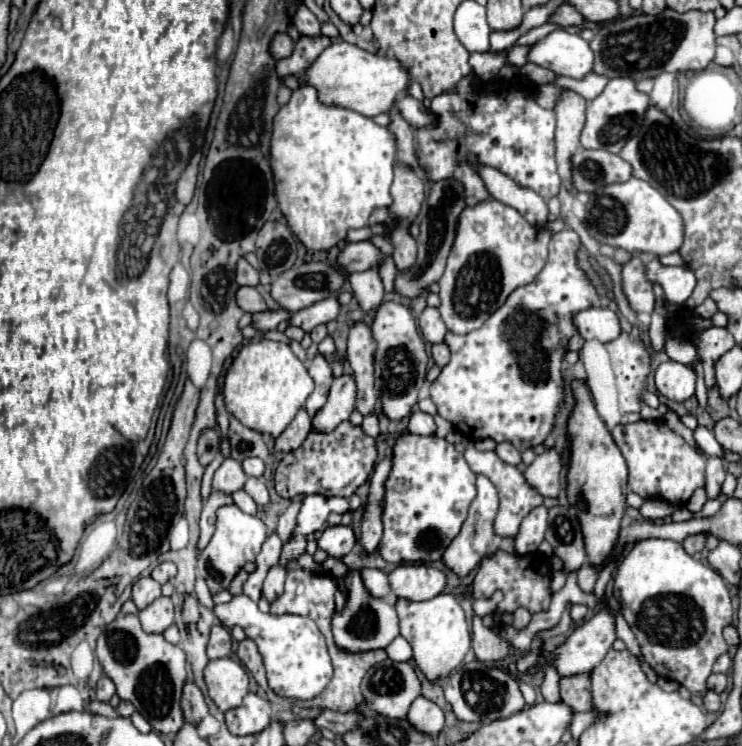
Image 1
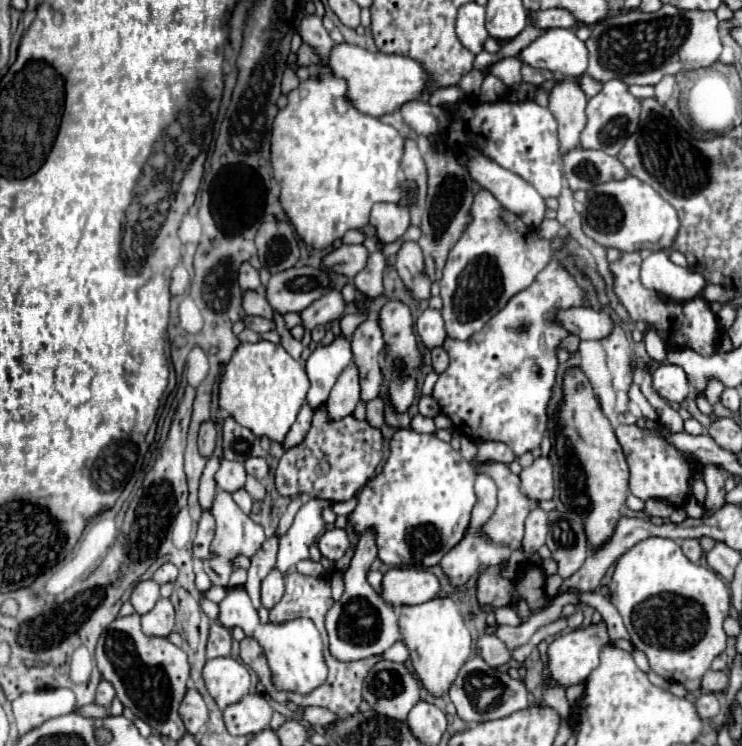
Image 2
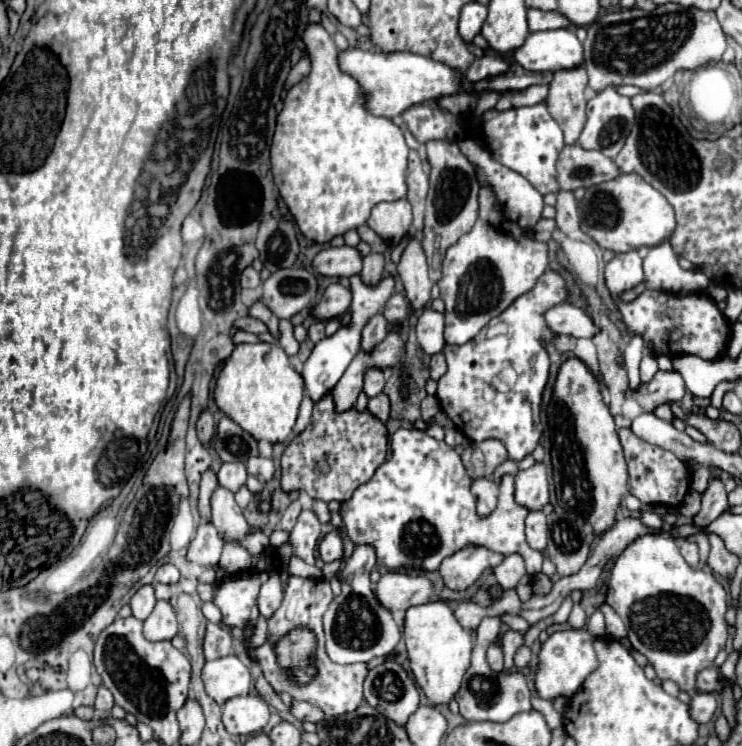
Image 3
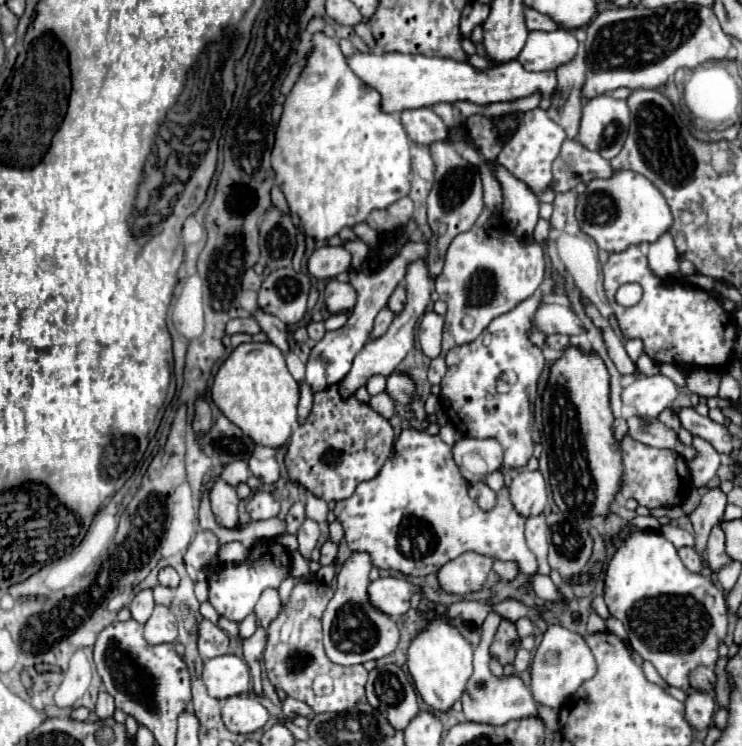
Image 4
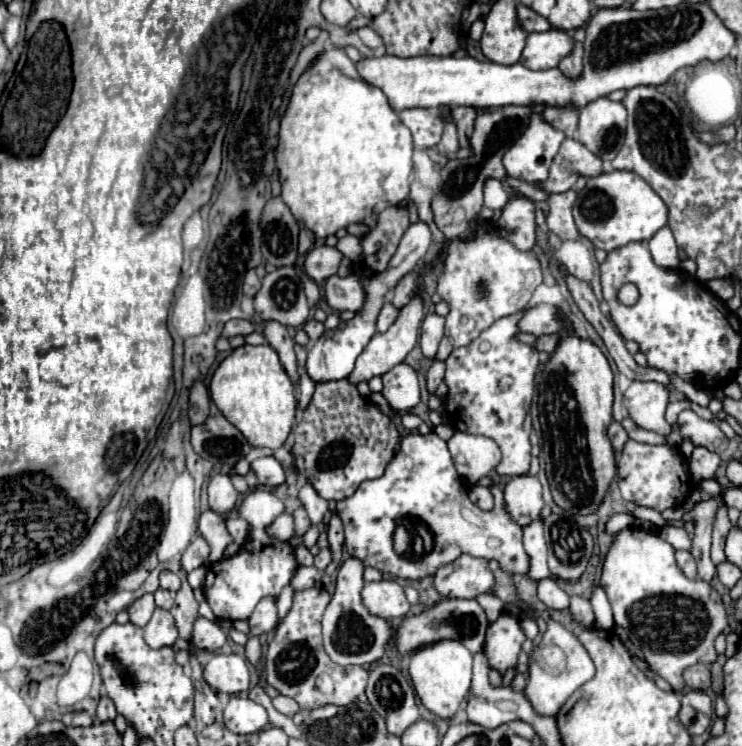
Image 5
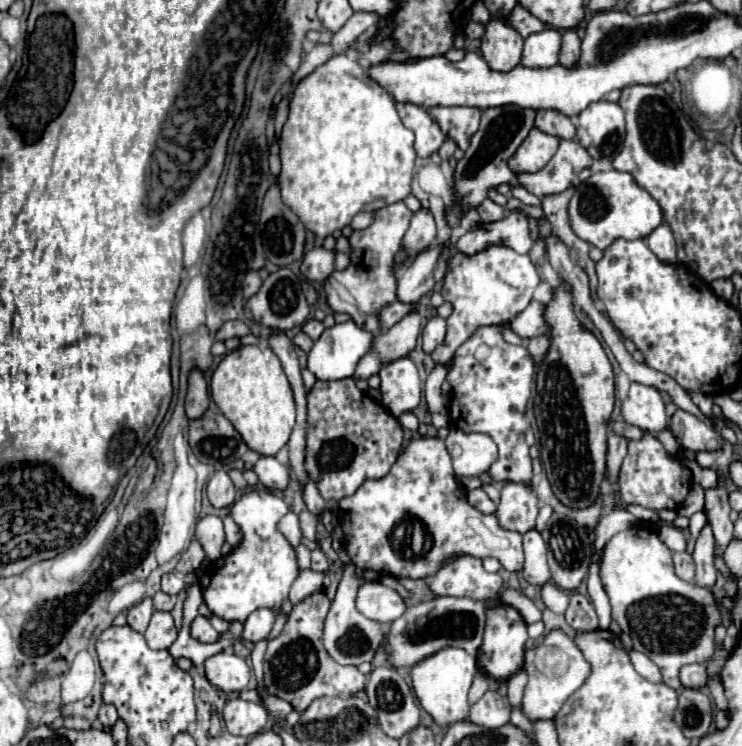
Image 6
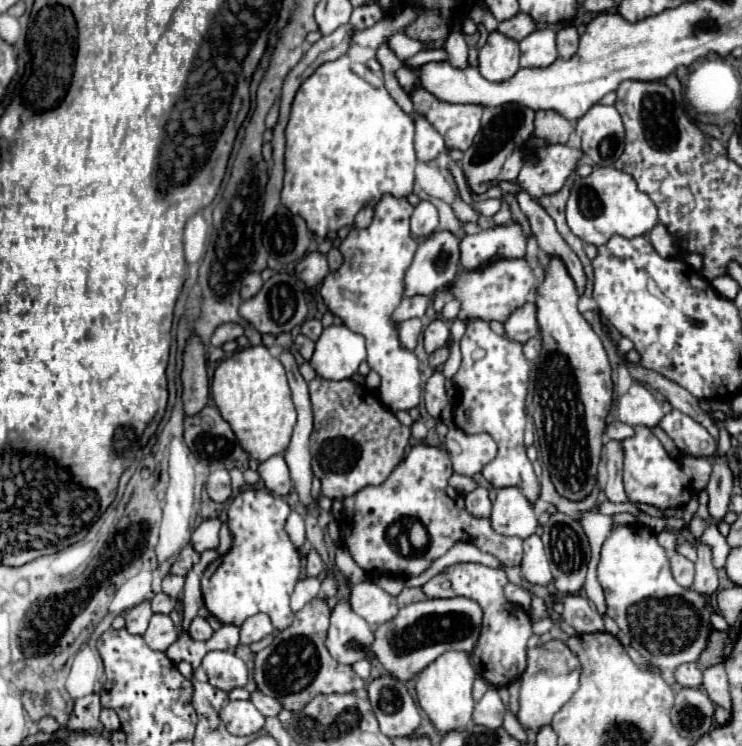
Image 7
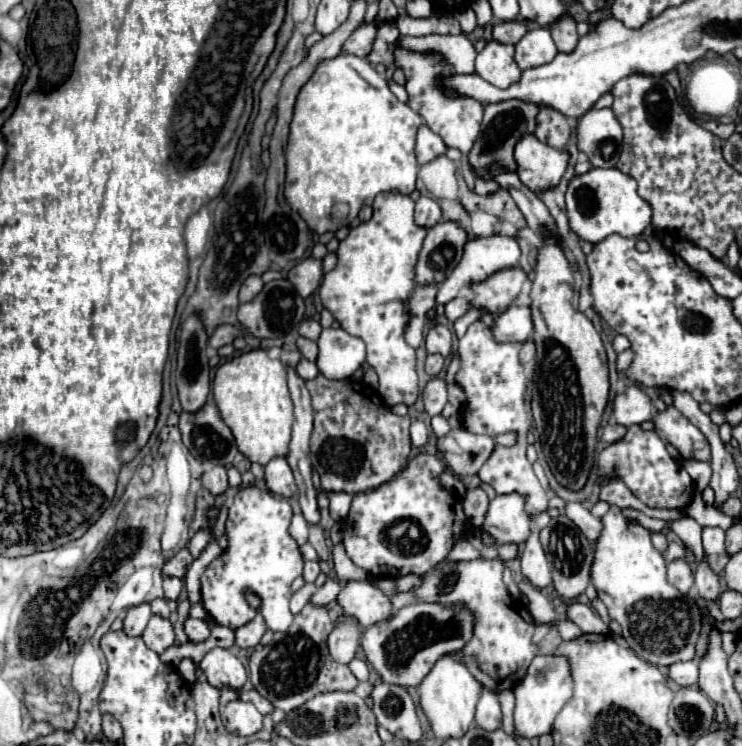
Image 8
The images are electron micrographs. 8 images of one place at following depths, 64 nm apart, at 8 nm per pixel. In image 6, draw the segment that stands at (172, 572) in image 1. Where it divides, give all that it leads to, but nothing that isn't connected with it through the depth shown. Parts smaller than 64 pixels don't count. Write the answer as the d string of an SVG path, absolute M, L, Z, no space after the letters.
M164 574L162 576L162 590L170 596L178 594L184 588L184 584L186 584L186 578L182 578L178 574Z

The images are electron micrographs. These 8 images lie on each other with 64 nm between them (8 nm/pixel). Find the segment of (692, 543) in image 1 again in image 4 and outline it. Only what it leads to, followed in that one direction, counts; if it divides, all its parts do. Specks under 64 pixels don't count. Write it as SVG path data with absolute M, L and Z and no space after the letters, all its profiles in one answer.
M684 546L678 550L684 566L690 570L690 572L700 572L702 570L702 562L700 562L700 554L696 552L694 546Z

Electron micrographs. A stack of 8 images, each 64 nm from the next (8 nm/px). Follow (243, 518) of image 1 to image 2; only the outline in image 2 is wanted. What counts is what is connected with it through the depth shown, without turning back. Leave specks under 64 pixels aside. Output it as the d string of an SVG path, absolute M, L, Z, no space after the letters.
M220 492L214 498L212 514L216 518L216 534L214 534L214 540L212 540L212 552L216 552L216 556L212 560L202 560L202 570L208 574L212 586L216 586L216 584L228 582L230 574L234 572L232 560L236 556L248 556L248 558L252 558L260 550L260 546L264 544L266 536L264 536L262 526L256 524L256 522L252 522L250 516L244 514L238 508L238 504L232 500L232 494L228 494L228 492Z

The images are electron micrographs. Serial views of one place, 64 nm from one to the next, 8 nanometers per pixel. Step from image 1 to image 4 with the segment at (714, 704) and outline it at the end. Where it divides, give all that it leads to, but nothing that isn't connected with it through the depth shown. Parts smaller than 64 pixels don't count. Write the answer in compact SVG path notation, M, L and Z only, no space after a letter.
M690 692L686 698L686 720L696 728L704 730L712 724L712 716L716 712L716 700L708 692Z

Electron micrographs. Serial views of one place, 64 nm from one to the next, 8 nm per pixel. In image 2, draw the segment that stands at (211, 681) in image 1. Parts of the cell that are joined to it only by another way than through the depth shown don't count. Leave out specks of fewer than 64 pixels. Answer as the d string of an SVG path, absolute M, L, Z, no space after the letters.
M230 656L208 660L204 666L204 682L208 694L216 700L218 708L224 710L228 704L236 704L250 688L248 666Z

